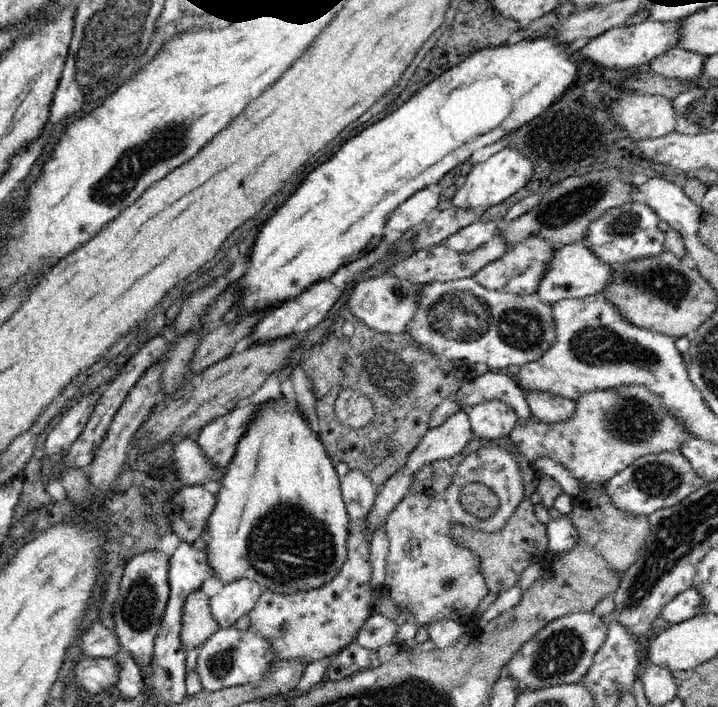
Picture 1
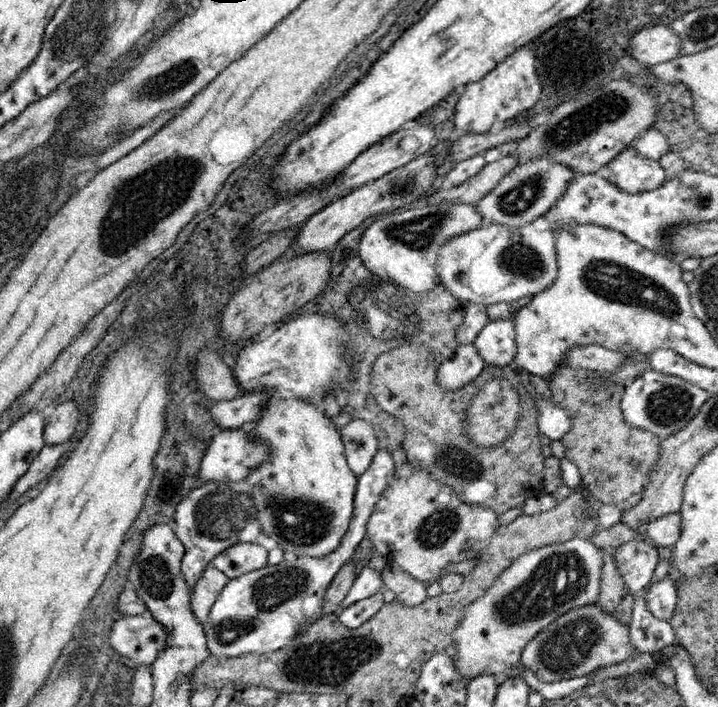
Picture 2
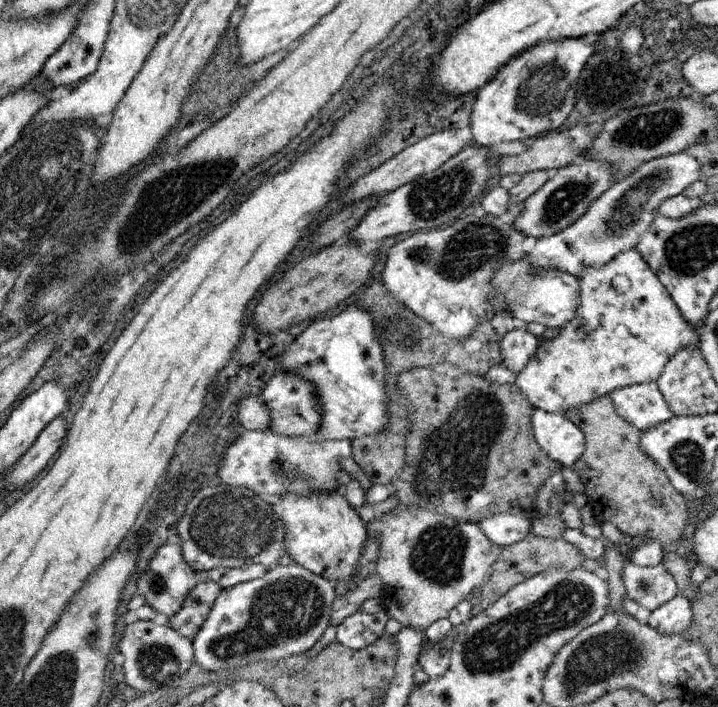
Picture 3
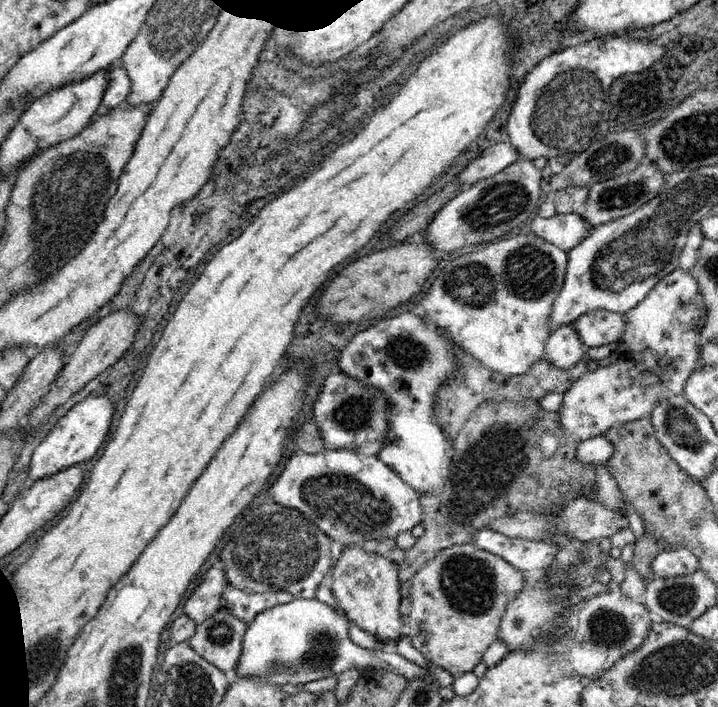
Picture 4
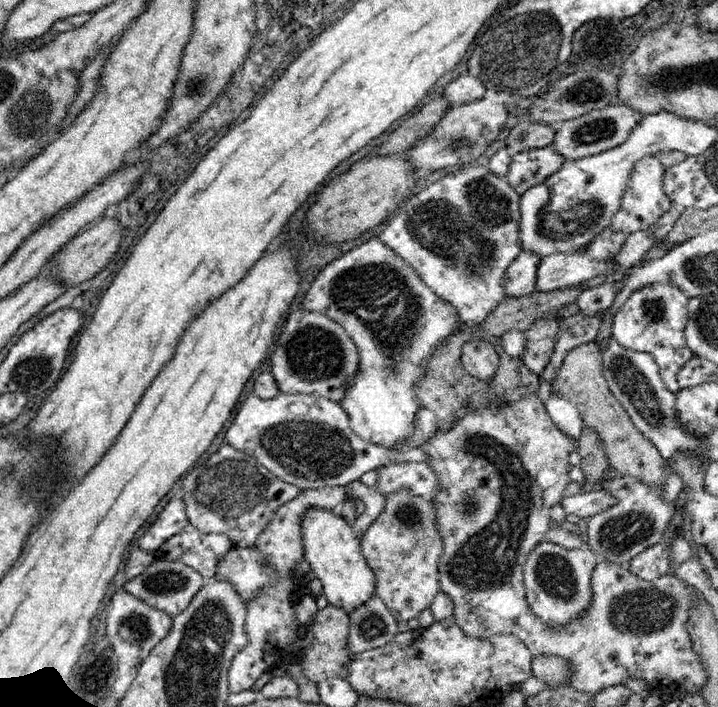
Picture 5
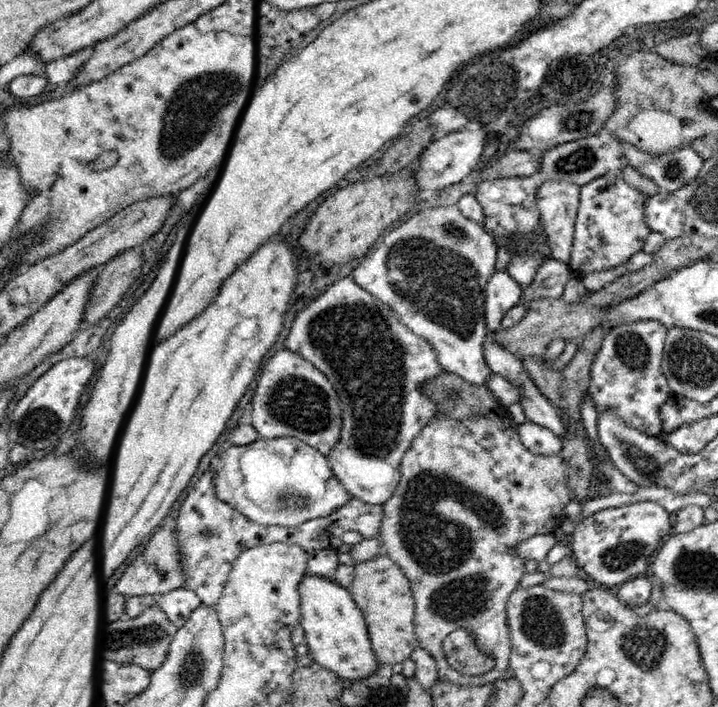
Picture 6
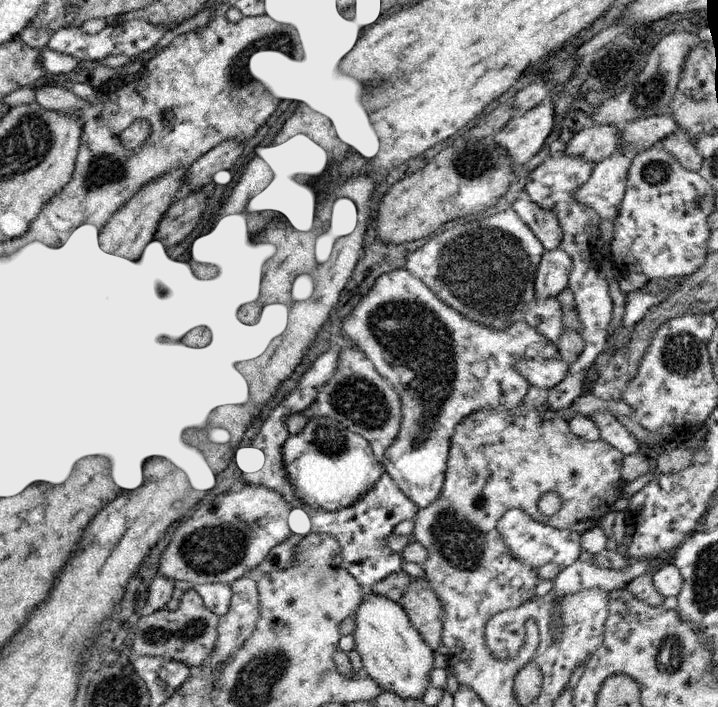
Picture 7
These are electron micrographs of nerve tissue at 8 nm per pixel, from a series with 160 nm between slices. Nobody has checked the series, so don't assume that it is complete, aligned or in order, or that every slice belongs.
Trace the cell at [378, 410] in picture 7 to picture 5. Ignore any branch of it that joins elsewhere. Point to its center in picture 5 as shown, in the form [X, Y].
[315, 355]

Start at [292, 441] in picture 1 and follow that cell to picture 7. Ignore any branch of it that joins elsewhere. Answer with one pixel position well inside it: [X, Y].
[394, 653]

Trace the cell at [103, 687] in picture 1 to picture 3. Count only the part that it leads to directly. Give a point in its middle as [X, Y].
[154, 656]

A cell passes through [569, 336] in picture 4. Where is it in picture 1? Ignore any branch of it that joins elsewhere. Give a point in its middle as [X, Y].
[492, 420]

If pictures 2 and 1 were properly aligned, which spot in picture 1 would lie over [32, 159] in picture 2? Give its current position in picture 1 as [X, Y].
[37, 201]

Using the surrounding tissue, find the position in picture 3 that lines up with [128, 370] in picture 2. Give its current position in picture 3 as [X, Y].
[134, 376]

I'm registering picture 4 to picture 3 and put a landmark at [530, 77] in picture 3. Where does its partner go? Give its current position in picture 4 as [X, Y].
[557, 100]

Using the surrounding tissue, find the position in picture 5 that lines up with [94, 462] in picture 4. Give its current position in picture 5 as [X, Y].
[44, 393]

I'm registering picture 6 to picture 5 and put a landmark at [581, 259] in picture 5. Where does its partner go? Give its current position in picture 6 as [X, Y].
[553, 296]

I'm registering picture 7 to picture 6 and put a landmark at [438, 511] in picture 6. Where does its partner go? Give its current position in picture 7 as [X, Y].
[477, 507]

